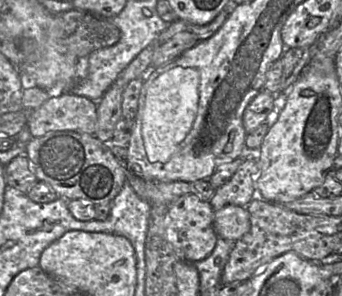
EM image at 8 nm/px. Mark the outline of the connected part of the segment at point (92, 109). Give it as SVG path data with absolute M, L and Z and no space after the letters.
M69 91L54 92L40 107L28 112L27 128L33 138L53 131L94 134L97 102Z

